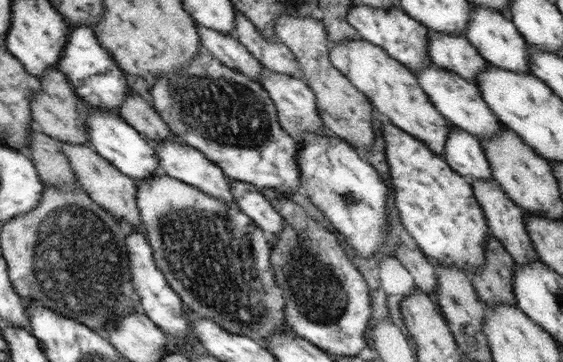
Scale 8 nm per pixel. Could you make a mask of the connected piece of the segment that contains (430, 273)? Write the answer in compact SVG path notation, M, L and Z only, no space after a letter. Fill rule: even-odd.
M400 244L396 249L396 259L412 274L415 285L422 293L436 299L436 285L438 280L435 268L431 266L430 259L424 256L419 249L410 249L407 245Z

